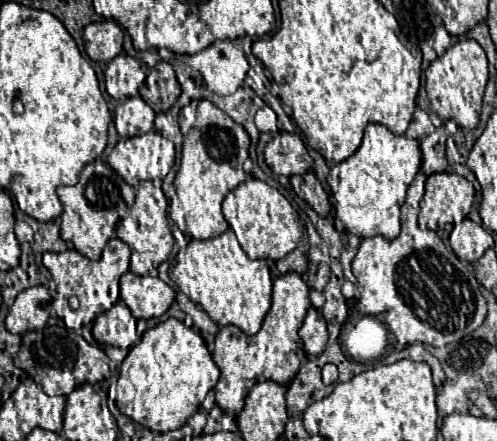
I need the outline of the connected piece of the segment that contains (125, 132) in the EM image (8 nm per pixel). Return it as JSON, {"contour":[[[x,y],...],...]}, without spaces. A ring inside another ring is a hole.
{"contour":[[[131,97],[115,109],[115,125],[123,139],[151,131],[153,119],[153,109],[147,103],[143,103],[141,97]]]}

